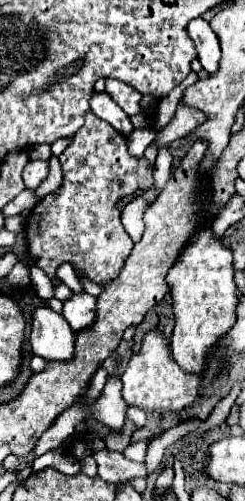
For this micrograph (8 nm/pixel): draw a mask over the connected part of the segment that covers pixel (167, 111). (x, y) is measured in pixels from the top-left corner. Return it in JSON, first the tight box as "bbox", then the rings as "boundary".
{"bbox":[153,71,198,133],"boundary":[[[192,71],[183,82],[171,90],[166,97],[160,100],[158,114],[155,119],[156,124],[153,127],[157,133],[162,131],[175,115],[177,104],[182,98],[183,91],[197,81],[198,75]]]}

